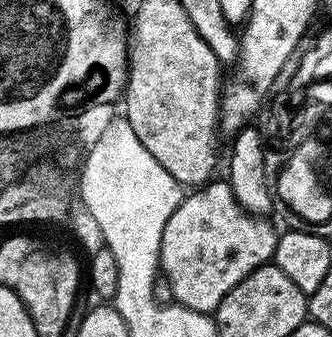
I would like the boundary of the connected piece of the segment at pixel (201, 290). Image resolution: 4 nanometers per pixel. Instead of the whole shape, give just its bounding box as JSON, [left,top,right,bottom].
[159,181,278,313]

